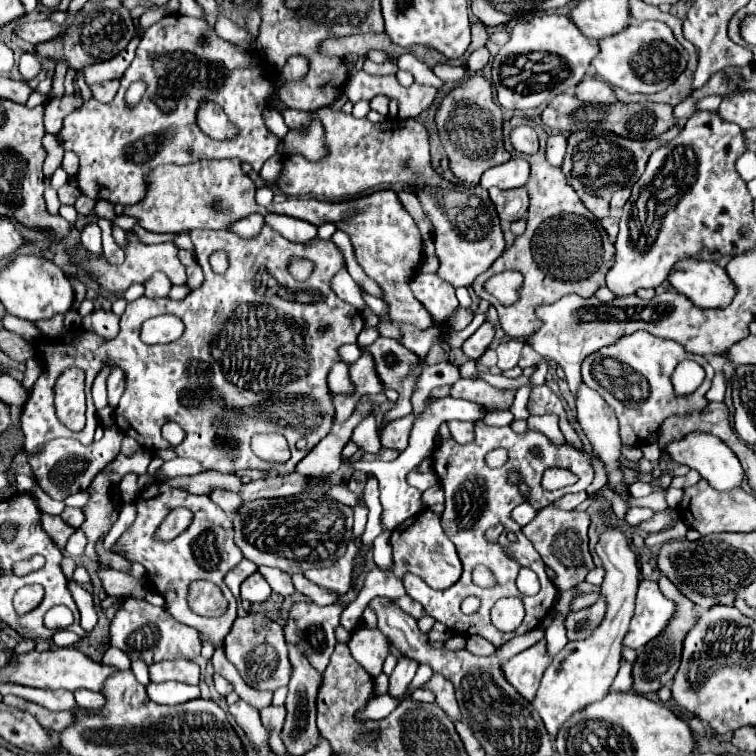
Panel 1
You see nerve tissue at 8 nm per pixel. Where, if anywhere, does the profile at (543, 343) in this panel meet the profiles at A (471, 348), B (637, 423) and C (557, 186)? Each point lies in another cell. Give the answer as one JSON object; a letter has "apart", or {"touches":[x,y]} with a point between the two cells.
{"A":"apart","B":{"touches":[593,352]},"C":{"touches":[553,302]}}

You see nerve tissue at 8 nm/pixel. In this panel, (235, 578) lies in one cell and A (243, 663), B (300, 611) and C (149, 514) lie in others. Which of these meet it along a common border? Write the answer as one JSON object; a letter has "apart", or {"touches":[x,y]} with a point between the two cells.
{"A":"apart","B":"apart","C":{"touches":[225,575]}}

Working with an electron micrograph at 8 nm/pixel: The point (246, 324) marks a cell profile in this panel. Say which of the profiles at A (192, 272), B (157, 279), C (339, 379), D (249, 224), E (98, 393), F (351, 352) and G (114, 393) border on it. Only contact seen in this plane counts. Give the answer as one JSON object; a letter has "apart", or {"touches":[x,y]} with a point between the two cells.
{"A":{"touches":[202,273]},"B":{"touches":[155,297]},"C":{"touches":[328,374]},"D":{"touches":[245,239]},"E":{"touches":[93,383]},"F":{"touches":[340,346]},"G":{"touches":[124,384]}}

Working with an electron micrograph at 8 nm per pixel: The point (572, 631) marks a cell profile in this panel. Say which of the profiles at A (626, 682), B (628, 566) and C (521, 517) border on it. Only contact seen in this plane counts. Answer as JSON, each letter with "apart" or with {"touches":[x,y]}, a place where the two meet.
{"A":"apart","B":{"touches":[597,625]},"C":"apart"}

